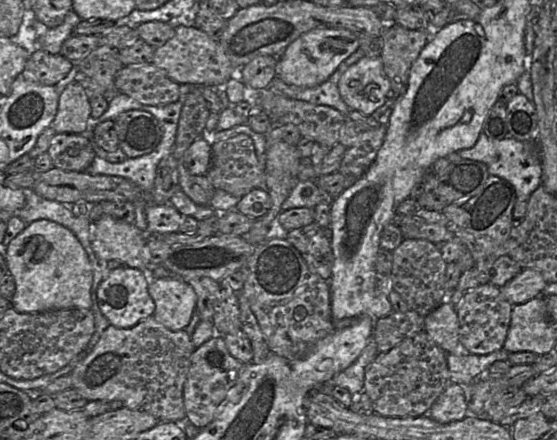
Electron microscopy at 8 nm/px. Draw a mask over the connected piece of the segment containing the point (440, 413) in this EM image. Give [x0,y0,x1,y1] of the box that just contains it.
[425,382,468,424]

